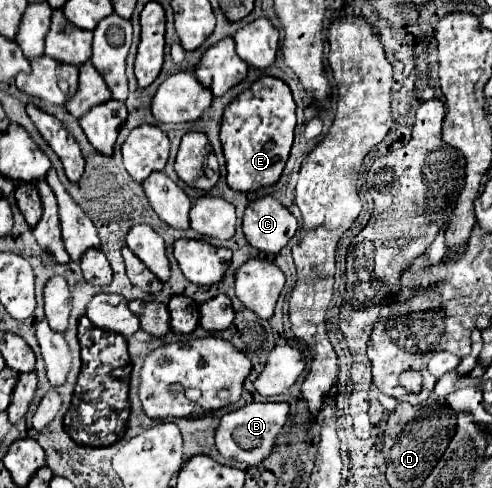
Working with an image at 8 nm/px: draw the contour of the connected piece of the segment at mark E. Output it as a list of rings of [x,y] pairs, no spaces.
[[[261,76],[243,90],[223,112],[221,144],[227,160],[227,184],[239,192],[271,186],[279,180],[295,130],[295,100],[289,86],[273,76]]]

